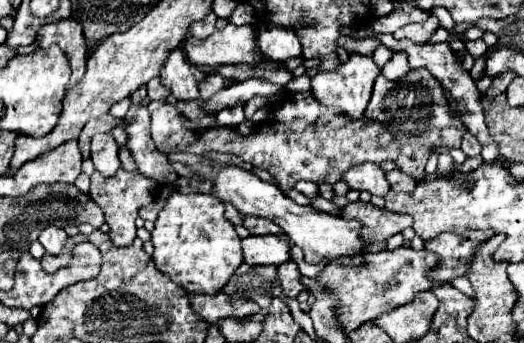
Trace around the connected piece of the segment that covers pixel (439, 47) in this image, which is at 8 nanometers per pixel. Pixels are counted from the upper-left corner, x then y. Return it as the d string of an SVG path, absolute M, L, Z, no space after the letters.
M344 28L342 30L344 36L352 36L352 38L366 38L366 36L374 36L378 38L384 46L388 46L392 52L404 52L408 56L408 64L410 68L426 68L430 70L444 86L446 90L446 98L450 100L452 106L458 106L462 110L462 116L464 116L464 122L468 126L474 126L476 128L470 128L470 132L474 132L474 136L478 138L478 142L482 144L482 158L484 162L494 162L500 158L500 152L498 152L498 144L492 140L492 136L488 134L488 128L484 126L484 112L482 112L482 102L480 102L480 92L476 90L476 82L472 80L472 76L462 68L462 64L458 62L458 56L452 52L450 44L448 42L442 42L442 44L416 44L416 42L410 42L410 40L396 40L392 34L376 34L372 32L372 28L360 28L360 30L350 30L350 28Z

